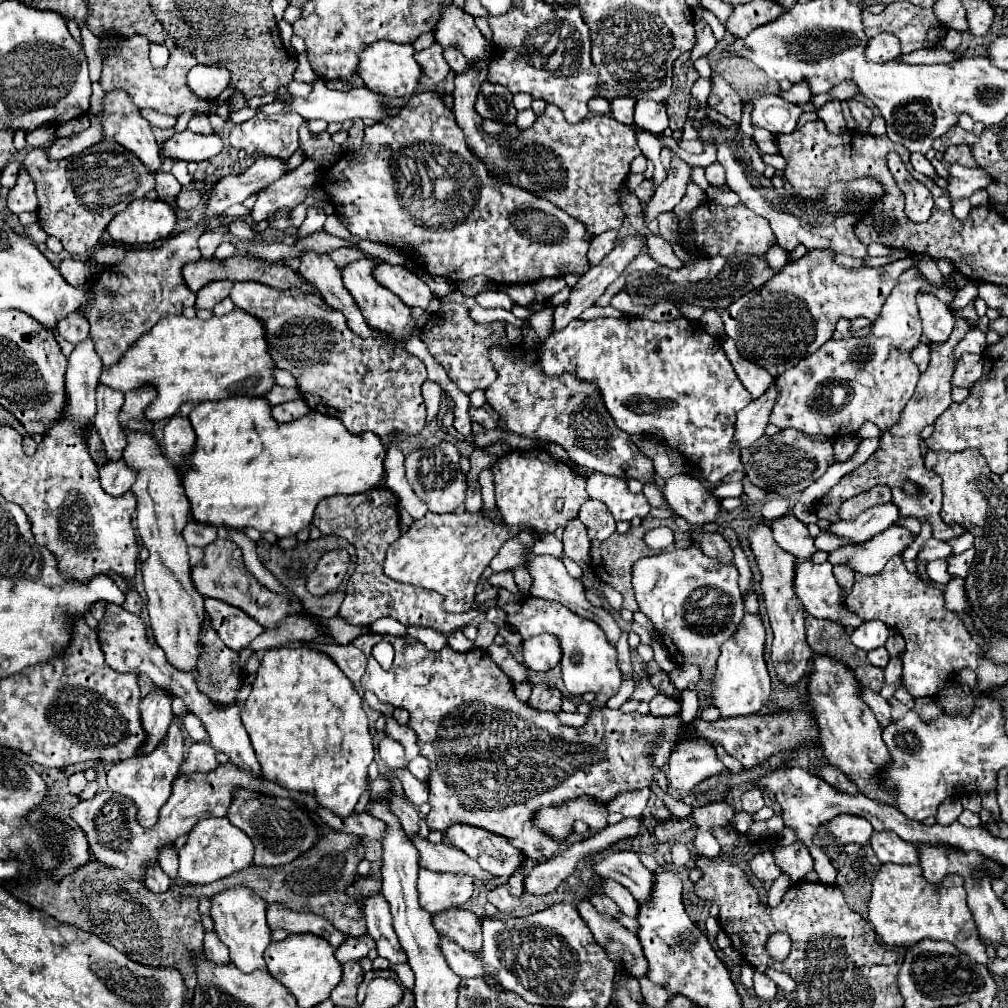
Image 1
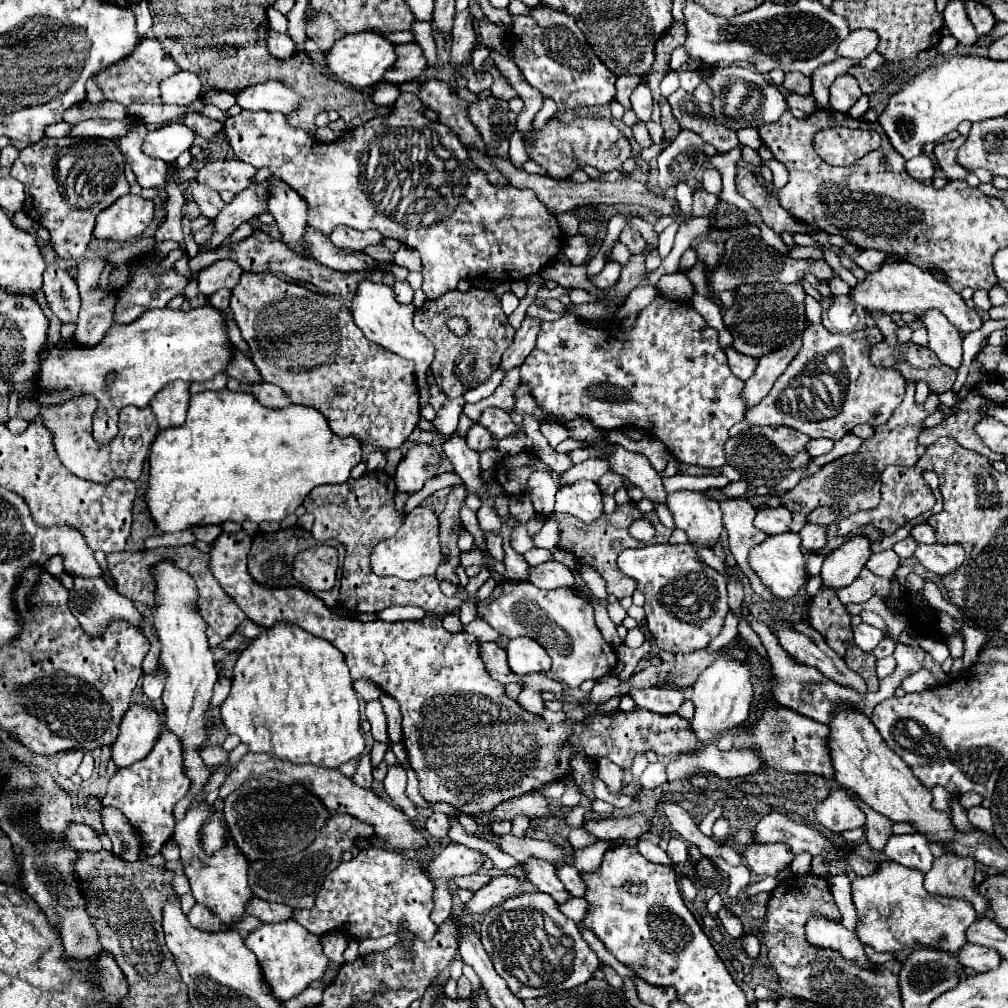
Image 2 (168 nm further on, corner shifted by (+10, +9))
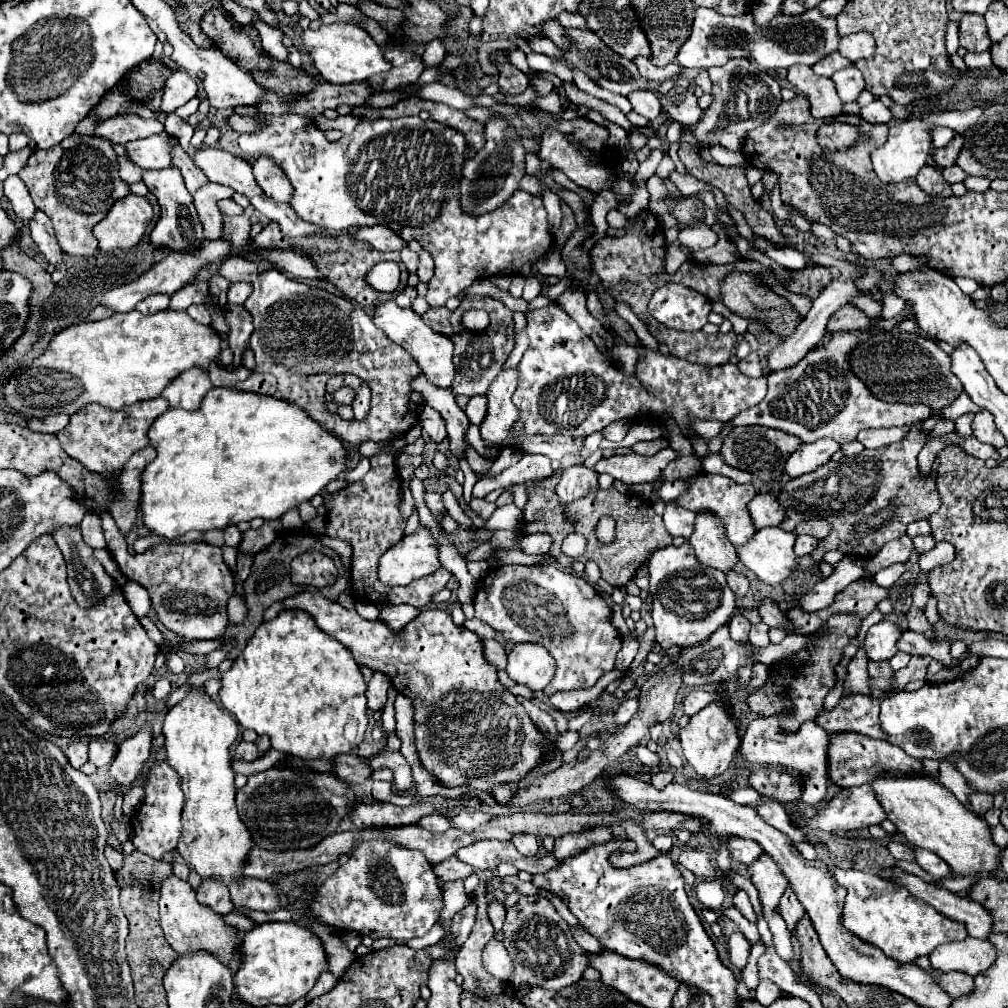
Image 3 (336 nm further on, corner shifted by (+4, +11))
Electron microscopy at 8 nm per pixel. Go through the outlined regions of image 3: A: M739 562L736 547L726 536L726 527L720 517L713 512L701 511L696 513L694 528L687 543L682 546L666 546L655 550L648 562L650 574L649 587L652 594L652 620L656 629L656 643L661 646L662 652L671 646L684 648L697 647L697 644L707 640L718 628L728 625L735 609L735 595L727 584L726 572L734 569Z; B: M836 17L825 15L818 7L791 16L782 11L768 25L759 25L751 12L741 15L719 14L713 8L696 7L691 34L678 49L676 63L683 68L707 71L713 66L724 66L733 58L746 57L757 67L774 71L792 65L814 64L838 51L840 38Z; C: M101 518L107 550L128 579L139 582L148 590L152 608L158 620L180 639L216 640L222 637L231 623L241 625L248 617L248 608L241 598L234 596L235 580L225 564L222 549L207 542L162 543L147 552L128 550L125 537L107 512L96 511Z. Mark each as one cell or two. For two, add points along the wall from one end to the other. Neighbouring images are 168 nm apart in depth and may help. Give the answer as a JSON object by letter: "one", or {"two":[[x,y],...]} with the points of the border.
{"A":{"two":[[686,543],[703,563],[720,569],[724,573]]},"B":"one","C":{"two":[[234,596],[226,604],[229,622]]}}

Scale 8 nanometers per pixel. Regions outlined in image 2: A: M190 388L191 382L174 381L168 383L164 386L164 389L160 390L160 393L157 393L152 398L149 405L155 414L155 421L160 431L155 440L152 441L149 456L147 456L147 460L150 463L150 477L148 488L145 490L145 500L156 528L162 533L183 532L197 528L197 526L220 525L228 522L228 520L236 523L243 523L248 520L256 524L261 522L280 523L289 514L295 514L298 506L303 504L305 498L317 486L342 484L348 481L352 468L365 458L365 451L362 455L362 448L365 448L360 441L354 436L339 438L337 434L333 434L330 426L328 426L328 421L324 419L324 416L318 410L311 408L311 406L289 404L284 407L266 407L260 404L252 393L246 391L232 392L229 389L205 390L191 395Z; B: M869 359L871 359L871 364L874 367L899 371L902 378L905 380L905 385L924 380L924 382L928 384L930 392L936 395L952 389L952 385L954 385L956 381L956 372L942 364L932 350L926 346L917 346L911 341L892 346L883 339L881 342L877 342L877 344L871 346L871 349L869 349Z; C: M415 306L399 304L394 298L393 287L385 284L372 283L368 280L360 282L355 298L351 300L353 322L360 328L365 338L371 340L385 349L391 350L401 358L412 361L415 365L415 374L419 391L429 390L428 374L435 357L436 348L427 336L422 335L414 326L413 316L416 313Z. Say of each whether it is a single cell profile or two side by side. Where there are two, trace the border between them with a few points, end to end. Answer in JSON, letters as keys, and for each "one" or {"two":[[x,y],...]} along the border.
{"A":{"two":[[191,395],[183,422],[179,426],[166,427],[160,431]]},"B":"one","C":"one"}

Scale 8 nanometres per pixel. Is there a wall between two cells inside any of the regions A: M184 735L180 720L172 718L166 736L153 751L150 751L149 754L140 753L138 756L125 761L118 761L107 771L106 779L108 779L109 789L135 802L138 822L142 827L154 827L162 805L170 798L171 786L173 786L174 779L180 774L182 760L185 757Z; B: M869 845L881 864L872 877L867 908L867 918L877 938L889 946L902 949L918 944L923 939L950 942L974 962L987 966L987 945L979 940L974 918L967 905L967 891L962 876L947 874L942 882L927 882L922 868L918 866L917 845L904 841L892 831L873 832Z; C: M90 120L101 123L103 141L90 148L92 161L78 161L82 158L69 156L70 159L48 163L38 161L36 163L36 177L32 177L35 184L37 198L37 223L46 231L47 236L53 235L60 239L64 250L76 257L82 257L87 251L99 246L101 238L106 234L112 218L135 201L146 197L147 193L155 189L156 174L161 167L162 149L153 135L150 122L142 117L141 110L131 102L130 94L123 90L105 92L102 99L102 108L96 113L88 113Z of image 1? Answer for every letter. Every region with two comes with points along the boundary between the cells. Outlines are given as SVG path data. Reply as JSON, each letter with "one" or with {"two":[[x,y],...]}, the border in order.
{"A":"one","B":{"two":[[881,864],[893,862],[917,865]]},"C":{"two":[[103,140],[118,142],[155,174]]}}

